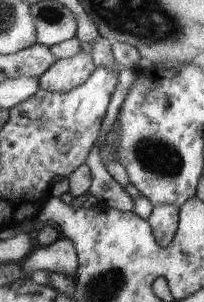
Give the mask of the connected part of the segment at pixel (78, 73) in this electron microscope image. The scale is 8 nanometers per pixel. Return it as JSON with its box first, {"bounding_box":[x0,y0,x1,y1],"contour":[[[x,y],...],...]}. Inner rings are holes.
{"bounding_box":[39,50,96,92],"contour":[[[80,50],[69,58],[59,58],[39,77],[39,88],[51,92],[69,92],[82,85],[96,69],[91,55]]]}

